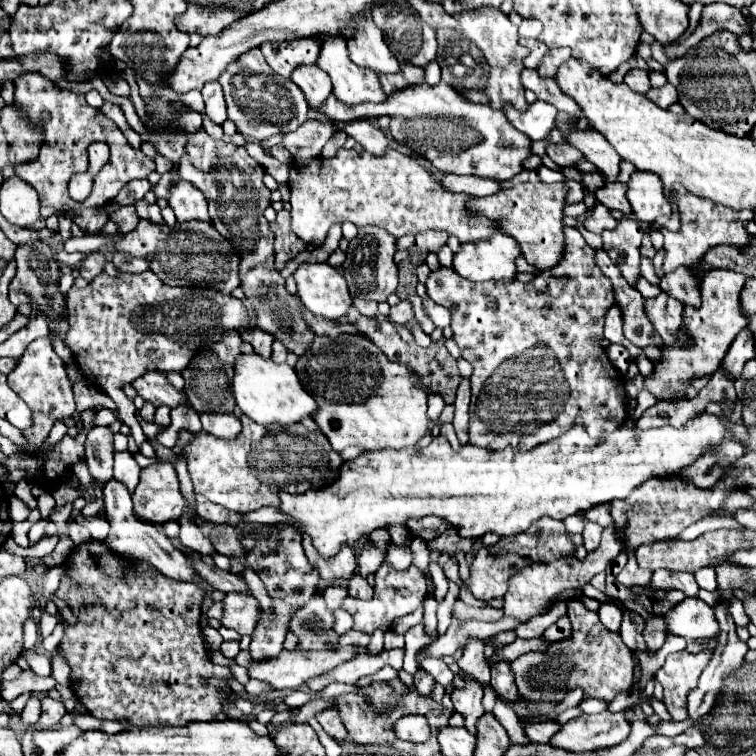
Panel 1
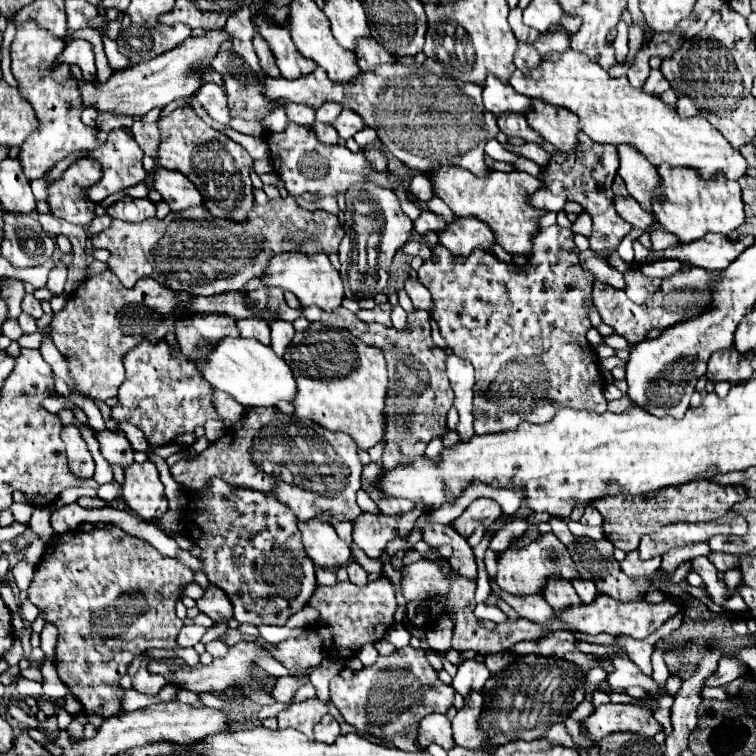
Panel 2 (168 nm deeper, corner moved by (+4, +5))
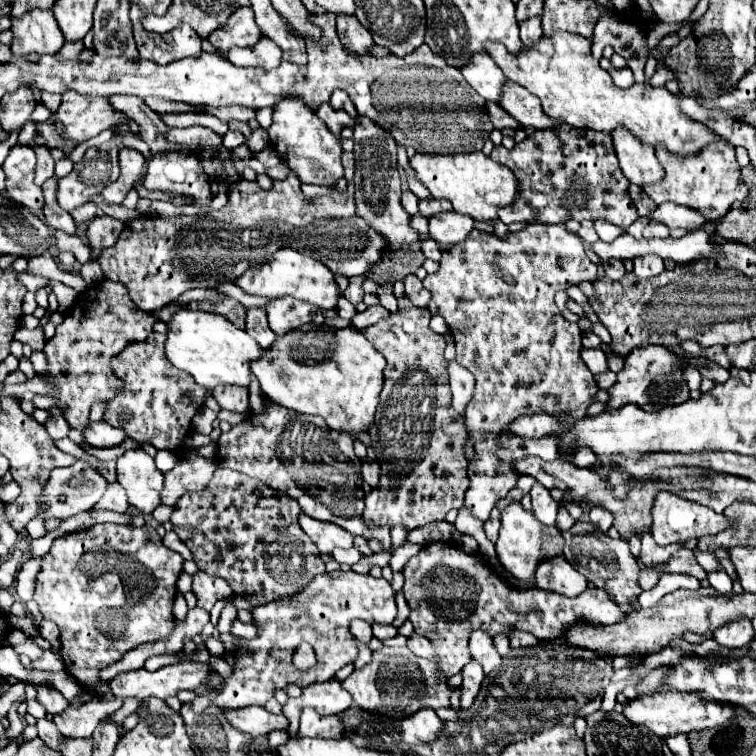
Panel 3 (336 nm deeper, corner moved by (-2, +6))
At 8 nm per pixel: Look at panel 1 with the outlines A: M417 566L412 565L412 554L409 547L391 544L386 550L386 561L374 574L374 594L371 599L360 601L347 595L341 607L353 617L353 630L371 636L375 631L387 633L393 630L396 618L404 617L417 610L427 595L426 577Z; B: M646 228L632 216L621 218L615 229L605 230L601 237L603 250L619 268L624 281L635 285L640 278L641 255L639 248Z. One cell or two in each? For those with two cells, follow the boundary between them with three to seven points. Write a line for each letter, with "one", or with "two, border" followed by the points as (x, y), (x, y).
A: two, border (386, 561), (395, 570), (405, 569), (411, 565)
B: one

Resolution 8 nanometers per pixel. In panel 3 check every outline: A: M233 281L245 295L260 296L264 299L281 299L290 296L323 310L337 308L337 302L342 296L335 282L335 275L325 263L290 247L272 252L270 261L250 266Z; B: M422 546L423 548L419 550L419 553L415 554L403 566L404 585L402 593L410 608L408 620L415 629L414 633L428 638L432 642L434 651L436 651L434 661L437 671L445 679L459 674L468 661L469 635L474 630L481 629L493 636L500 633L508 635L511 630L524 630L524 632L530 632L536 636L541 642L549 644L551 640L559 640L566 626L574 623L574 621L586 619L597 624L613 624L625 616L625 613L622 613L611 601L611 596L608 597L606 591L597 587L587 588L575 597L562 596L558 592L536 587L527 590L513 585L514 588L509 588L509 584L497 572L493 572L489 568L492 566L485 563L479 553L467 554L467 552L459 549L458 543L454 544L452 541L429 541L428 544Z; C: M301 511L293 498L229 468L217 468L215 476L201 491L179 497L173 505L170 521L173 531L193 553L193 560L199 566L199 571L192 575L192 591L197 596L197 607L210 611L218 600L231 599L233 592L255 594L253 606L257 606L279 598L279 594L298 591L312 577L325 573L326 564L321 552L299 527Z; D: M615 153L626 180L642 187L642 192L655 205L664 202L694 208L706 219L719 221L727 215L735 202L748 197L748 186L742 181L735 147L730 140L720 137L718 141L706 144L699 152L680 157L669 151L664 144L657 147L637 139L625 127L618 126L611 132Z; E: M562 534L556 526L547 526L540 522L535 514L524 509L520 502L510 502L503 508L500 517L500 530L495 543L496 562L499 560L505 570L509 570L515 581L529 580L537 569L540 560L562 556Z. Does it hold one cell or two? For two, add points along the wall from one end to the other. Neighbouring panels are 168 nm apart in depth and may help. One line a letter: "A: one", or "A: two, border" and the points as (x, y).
A: one
B: one
C: two, border (199, 570), (202, 569), (210, 575), (222, 577), (233, 591)
D: two, border (654, 147), (653, 149), (663, 169), (663, 174), (653, 183), (645, 183), (641, 186)
E: one

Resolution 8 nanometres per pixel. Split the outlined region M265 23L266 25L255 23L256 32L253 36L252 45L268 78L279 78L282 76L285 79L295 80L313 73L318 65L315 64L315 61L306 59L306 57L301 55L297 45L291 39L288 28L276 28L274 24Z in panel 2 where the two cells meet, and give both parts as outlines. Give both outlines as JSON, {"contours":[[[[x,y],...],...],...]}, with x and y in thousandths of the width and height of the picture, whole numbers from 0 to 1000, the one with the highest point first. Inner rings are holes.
{"contours":[[[[337,30],[337,38],[349,49],[349,53],[353,53],[364,71],[366,89],[373,102],[390,106],[414,97],[421,86],[417,85],[417,81],[398,73],[393,60],[385,52],[381,37],[365,37],[362,32],[351,30],[352,33]]],[[[337,42],[333,53],[335,63],[340,69],[340,75],[345,89],[354,103],[369,103],[372,102],[372,95],[366,89],[366,81],[364,71],[361,71],[360,65],[353,57],[353,53],[349,53],[349,49],[340,42]]]]}

